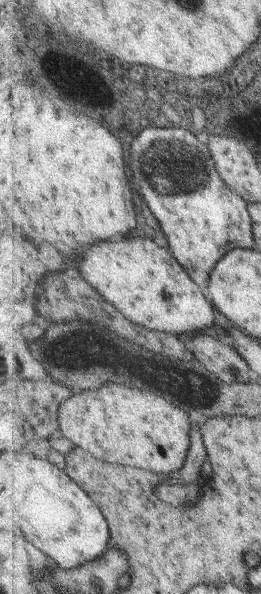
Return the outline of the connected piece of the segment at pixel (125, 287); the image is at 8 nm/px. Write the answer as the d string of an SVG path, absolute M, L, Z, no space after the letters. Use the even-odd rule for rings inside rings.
M121 239L91 247L77 269L108 303L119 307L137 326L172 336L215 326L215 309L207 301L209 297L191 281L169 249L159 248L151 239Z

